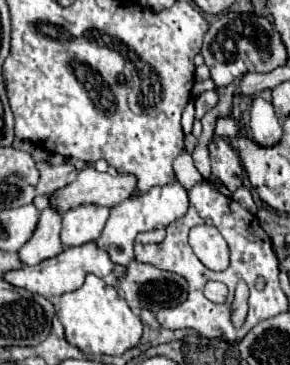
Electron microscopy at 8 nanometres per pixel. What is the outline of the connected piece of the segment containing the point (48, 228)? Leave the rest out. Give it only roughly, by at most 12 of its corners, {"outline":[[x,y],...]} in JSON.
{"outline":[[45,208],[31,240],[19,250],[23,264],[63,252],[61,214]]}

